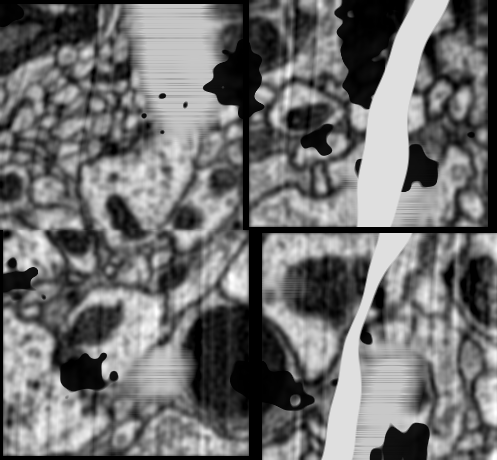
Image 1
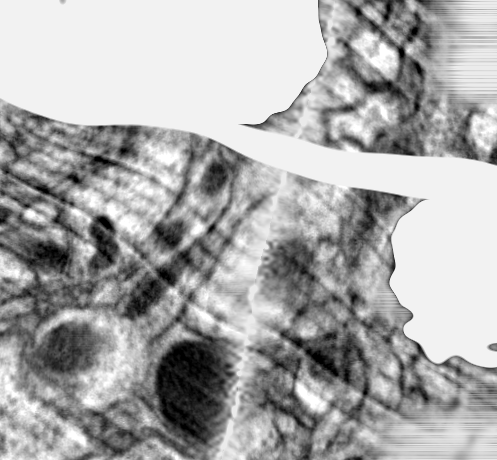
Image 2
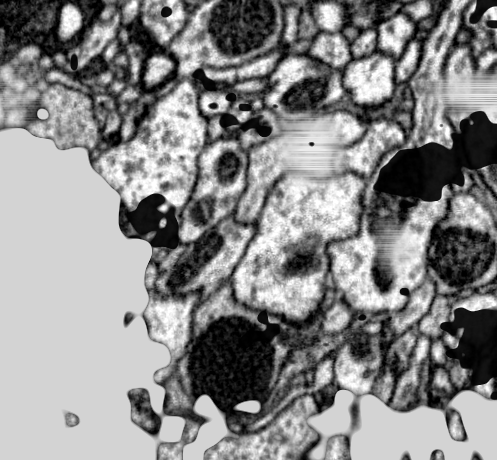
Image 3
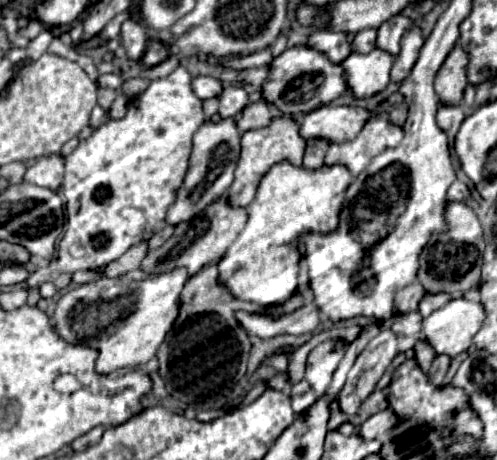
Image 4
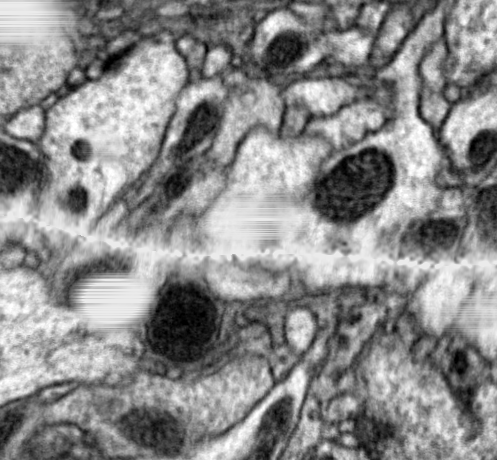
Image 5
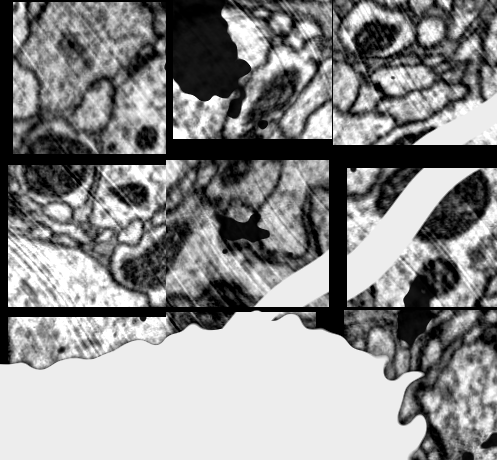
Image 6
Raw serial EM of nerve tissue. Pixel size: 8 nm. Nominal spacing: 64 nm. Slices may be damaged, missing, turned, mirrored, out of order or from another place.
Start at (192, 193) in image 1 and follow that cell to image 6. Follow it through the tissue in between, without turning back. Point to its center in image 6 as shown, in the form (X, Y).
(276, 87)

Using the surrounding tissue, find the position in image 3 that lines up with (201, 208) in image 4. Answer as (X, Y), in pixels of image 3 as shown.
(217, 218)

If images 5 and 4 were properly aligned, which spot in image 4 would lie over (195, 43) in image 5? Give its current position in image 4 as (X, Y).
(210, 81)

